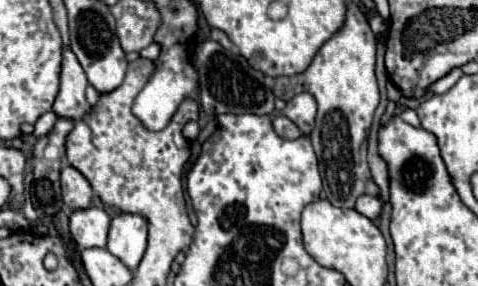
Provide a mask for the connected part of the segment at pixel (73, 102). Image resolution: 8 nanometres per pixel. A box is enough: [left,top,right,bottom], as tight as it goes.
[53,47,91,121]

